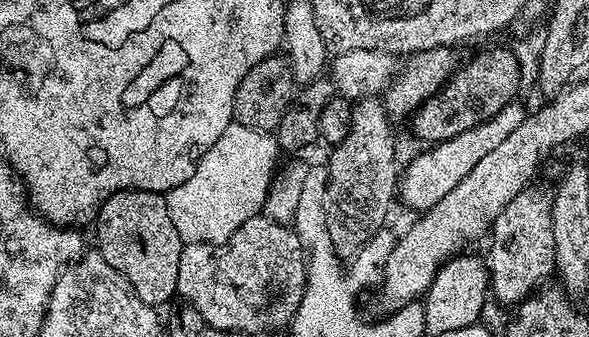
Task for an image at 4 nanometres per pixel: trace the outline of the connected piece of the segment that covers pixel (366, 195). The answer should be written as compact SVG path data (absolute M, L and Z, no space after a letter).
M365 95L352 106L352 118L346 137L331 148L328 167L327 195L329 201L329 233L333 247L341 260L353 258L361 247L368 243L372 235L385 226L390 203L398 189L400 163L396 161L396 137L392 134L388 112L379 96Z

